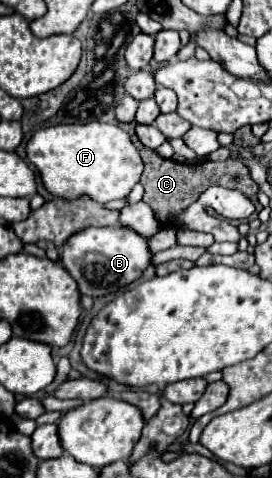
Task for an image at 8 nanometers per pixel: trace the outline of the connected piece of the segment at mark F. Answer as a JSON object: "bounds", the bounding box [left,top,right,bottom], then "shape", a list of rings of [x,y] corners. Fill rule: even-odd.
{"bounds":[27,120,143,204],"shape":[[[99,120],[87,124],[57,124],[37,130],[27,142],[27,156],[41,172],[45,188],[55,196],[69,200],[83,194],[103,204],[125,198],[143,172],[143,160],[129,134],[117,124]]]}

